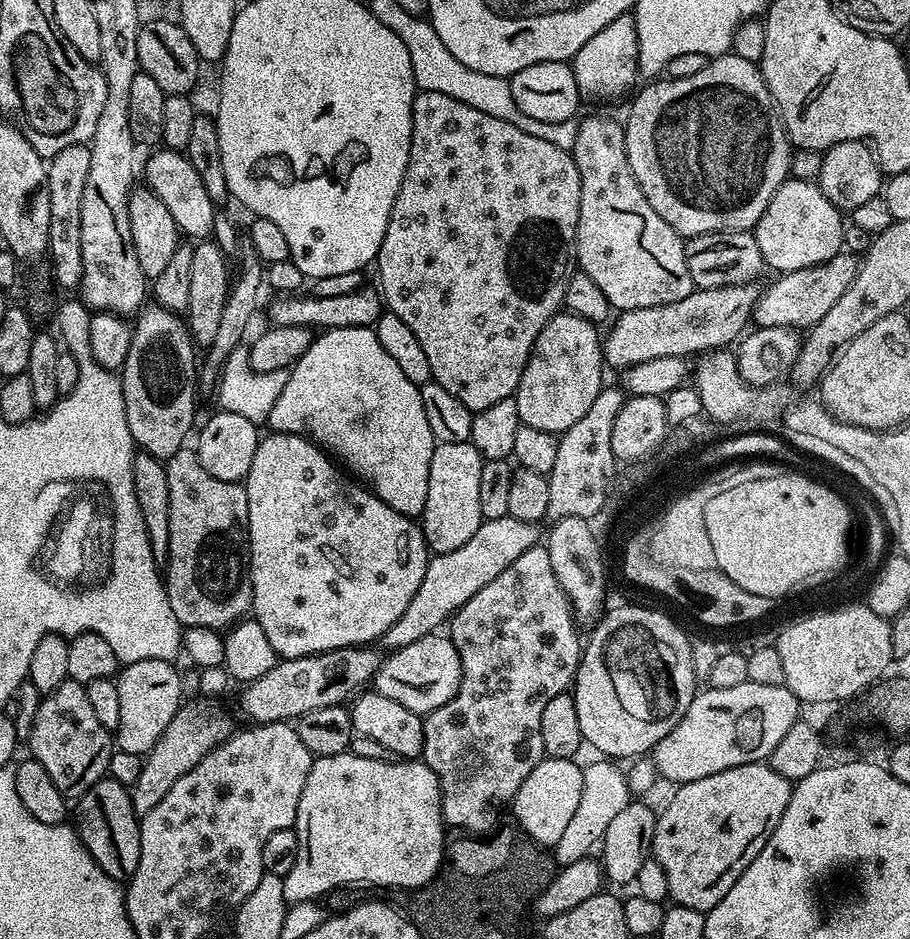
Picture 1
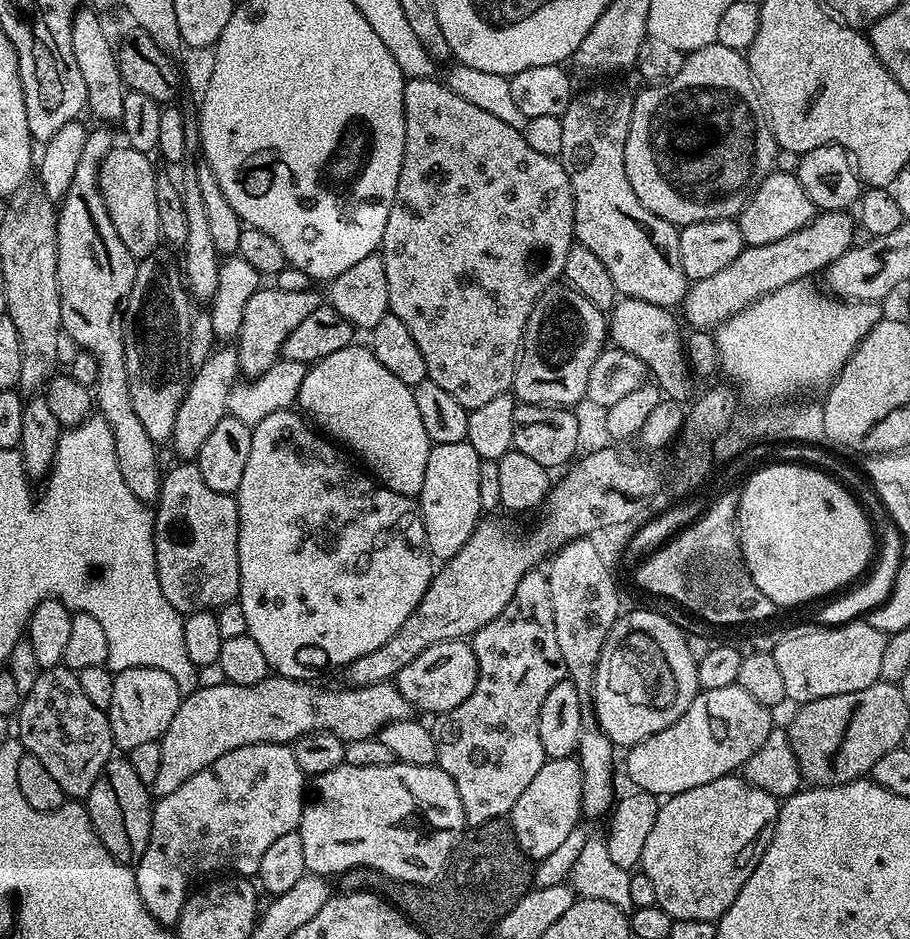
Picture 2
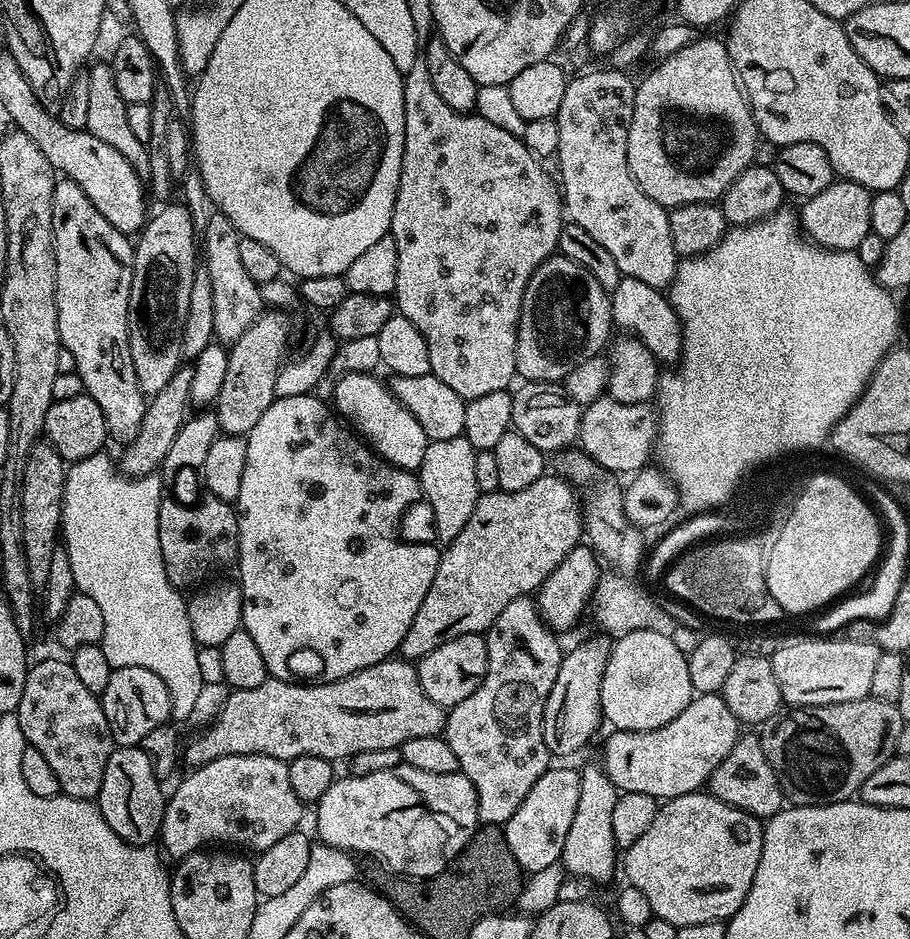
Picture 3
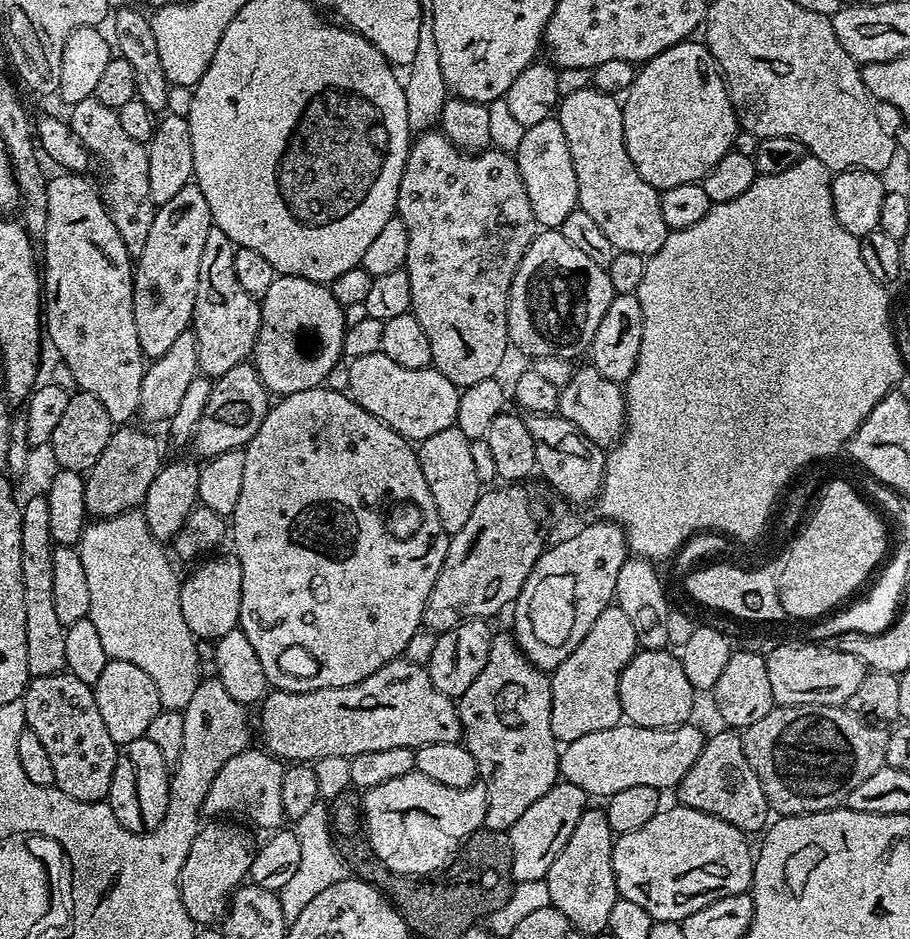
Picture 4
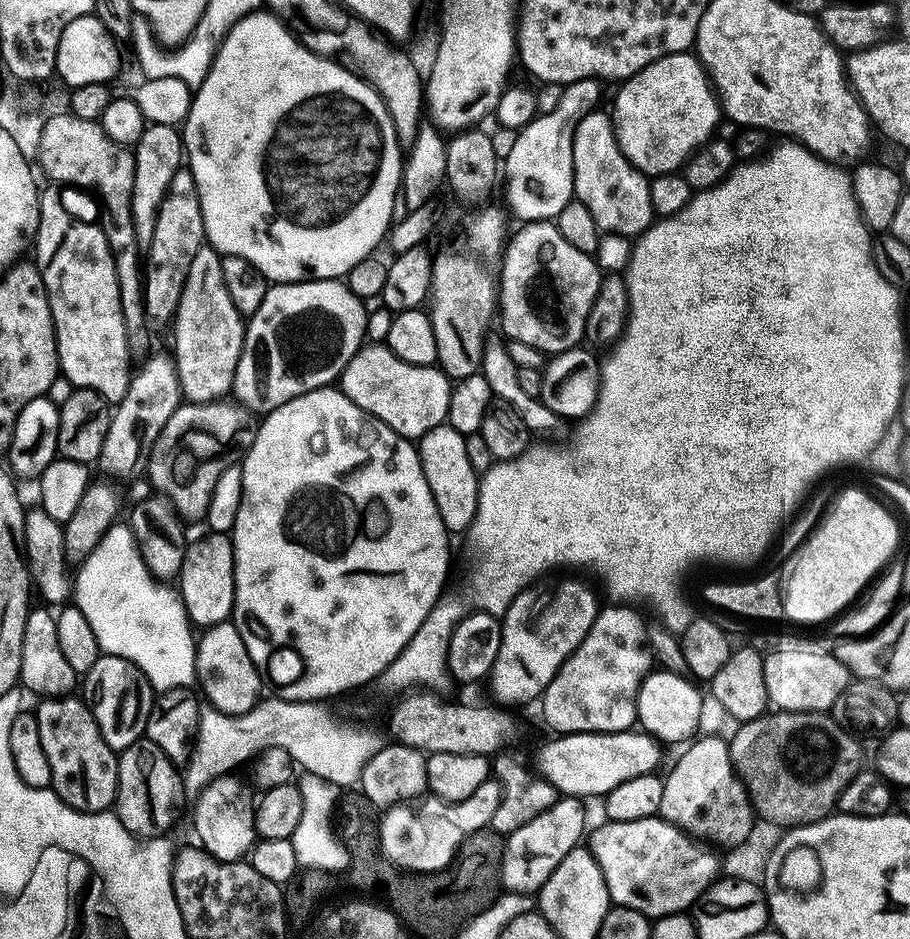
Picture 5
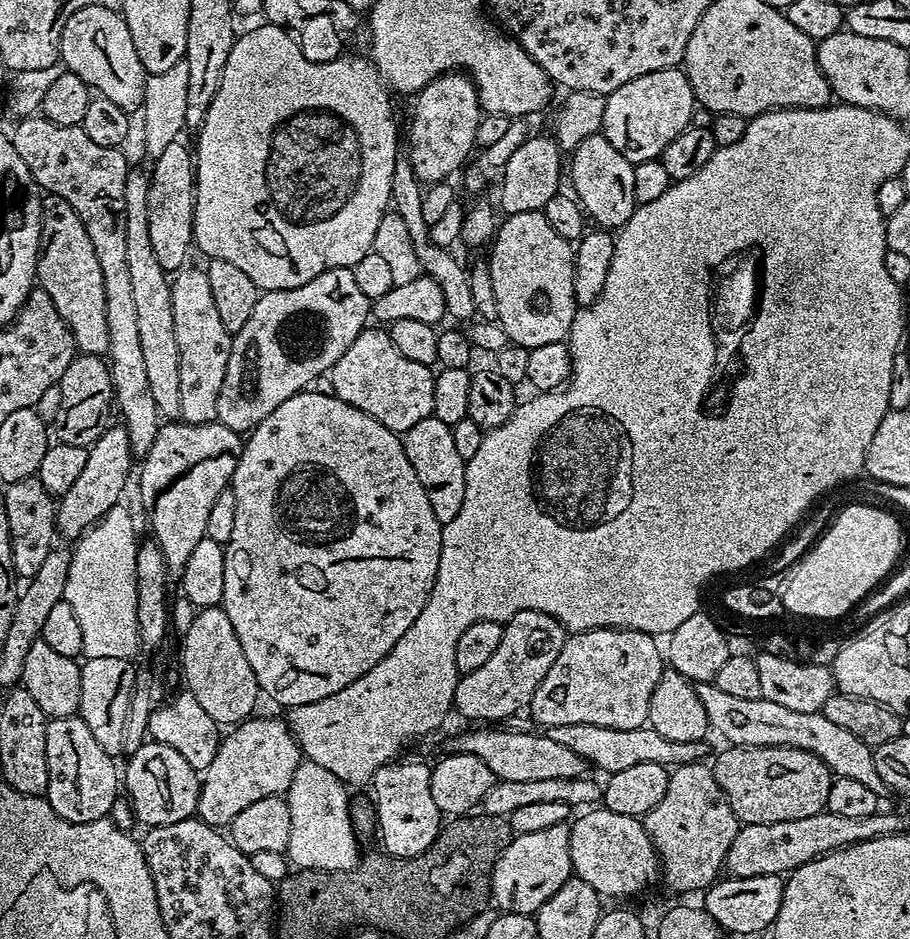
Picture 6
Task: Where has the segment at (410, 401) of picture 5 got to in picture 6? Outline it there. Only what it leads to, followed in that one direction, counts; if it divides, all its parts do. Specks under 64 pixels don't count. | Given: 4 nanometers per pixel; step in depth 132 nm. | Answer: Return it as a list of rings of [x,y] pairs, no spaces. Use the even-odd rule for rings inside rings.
[[[366,326],[354,338],[346,354],[336,363],[334,375],[344,384],[352,387],[351,403],[361,408],[370,418],[382,422],[391,432],[403,434],[414,426],[414,422],[422,422],[422,418],[432,415],[434,410],[434,382],[436,381],[433,369],[422,362],[410,362],[406,354],[398,354],[398,346],[394,346],[387,331],[380,326]]]

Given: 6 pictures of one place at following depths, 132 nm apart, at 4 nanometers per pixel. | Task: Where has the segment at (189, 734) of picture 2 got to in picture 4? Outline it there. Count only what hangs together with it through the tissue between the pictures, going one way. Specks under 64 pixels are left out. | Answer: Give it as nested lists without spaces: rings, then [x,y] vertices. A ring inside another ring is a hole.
[[[407,658],[391,660],[386,666],[374,670],[362,682],[337,688],[319,688],[313,692],[269,691],[259,705],[259,743],[271,755],[284,762],[315,762],[331,756],[353,757],[370,750],[417,749],[434,742],[461,743],[464,727],[460,721],[460,709],[453,697],[442,694],[432,684],[427,667],[413,664]]]

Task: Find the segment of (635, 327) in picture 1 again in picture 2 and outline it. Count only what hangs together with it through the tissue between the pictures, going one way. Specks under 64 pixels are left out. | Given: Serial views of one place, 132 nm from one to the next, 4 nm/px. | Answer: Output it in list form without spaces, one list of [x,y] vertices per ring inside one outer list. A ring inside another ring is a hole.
[[[820,212],[813,216],[809,224],[802,226],[802,230],[794,230],[794,234],[790,234],[786,238],[778,238],[778,242],[770,242],[766,246],[754,246],[753,244],[745,246],[738,254],[738,258],[734,258],[734,262],[730,262],[730,266],[718,270],[718,274],[714,274],[710,278],[695,281],[689,287],[688,293],[684,295],[682,301],[685,318],[692,323],[693,329],[715,330],[734,314],[738,314],[743,308],[750,306],[755,300],[762,299],[766,294],[787,284],[792,284],[795,280],[812,278],[808,276],[814,275],[815,272],[816,275],[823,273],[824,269],[830,267],[835,260],[842,258],[842,254],[846,254],[846,250],[853,248],[852,239],[856,224],[853,217],[852,220],[850,217],[848,212]]]

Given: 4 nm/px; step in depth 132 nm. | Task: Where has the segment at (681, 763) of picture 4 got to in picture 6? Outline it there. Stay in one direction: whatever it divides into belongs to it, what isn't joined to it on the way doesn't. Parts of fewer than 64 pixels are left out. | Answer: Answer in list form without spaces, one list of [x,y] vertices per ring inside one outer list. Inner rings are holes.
[[[480,726],[477,732],[468,732],[456,740],[455,747],[477,756],[500,782],[542,782],[542,778],[574,778],[585,775],[586,761],[574,750],[554,742],[547,734],[535,736],[532,732],[507,732],[504,726]]]

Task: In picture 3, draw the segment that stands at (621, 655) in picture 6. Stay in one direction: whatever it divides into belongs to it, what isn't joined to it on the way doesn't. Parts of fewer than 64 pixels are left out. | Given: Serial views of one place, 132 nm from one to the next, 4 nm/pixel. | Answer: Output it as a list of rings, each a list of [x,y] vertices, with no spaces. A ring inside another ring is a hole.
[[[598,634],[581,642],[577,648],[563,653],[558,666],[558,678],[544,703],[544,737],[549,753],[556,756],[572,756],[592,740],[592,735],[602,725],[600,695],[602,674],[606,670],[613,641],[607,635]]]

